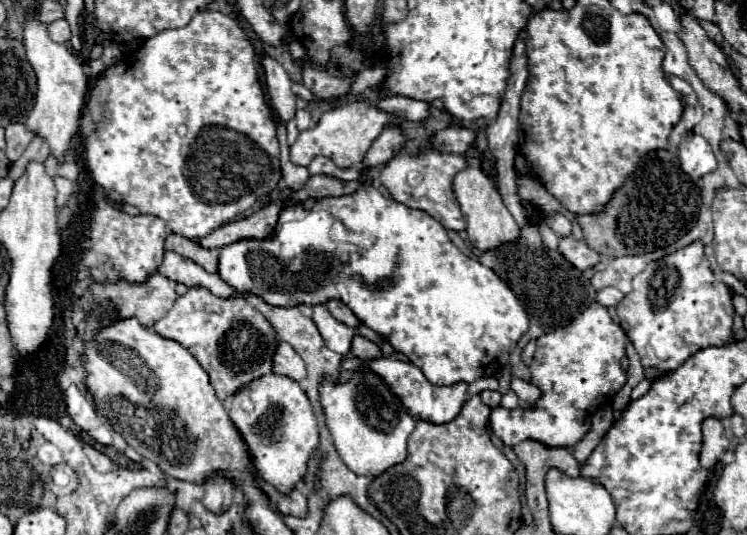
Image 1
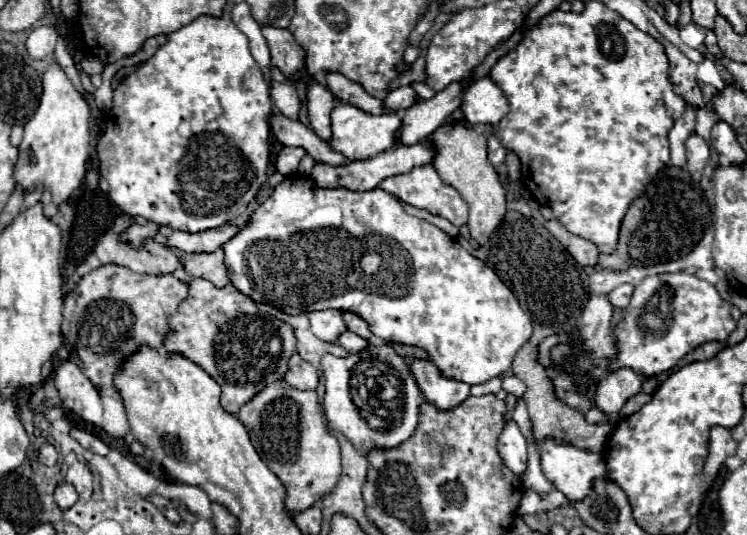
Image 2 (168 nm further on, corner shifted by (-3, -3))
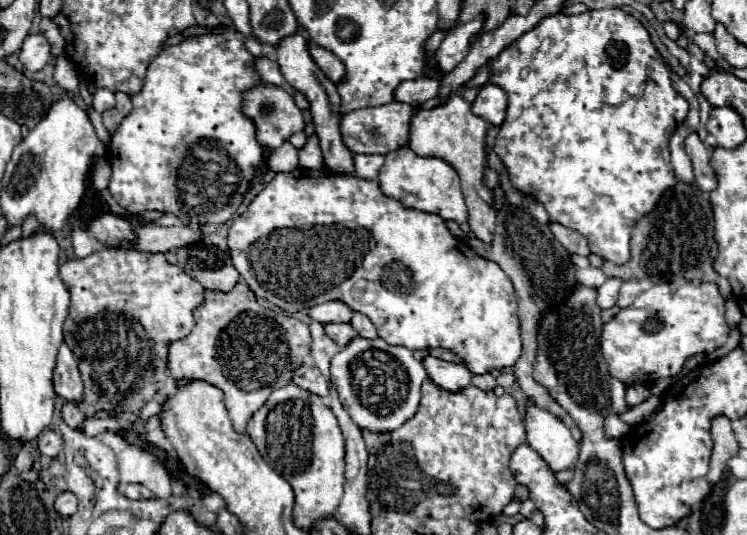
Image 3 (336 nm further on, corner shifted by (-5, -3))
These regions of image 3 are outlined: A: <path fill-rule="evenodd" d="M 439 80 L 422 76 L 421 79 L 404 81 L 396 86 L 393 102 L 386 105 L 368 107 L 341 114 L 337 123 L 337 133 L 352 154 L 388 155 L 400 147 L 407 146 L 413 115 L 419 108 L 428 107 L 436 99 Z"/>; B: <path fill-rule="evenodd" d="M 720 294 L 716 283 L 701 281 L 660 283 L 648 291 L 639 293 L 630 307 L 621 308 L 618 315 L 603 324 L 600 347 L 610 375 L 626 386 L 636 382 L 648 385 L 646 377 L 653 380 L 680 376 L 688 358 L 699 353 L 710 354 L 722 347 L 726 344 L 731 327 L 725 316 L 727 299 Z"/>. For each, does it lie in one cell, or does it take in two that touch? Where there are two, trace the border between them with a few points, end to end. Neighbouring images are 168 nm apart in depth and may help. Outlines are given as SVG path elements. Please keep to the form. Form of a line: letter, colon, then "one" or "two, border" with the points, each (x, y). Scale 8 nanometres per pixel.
A: two, border (393, 101), (405, 102), (417, 109)
B: one

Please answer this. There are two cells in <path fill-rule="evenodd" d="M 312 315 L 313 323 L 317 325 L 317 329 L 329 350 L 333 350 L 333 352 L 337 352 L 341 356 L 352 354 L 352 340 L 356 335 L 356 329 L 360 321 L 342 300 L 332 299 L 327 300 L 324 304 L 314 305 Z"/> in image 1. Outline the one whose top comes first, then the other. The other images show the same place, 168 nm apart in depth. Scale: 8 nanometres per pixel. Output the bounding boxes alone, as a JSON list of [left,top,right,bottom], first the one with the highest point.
[[324,300,360,329],[312,304,356,356]]

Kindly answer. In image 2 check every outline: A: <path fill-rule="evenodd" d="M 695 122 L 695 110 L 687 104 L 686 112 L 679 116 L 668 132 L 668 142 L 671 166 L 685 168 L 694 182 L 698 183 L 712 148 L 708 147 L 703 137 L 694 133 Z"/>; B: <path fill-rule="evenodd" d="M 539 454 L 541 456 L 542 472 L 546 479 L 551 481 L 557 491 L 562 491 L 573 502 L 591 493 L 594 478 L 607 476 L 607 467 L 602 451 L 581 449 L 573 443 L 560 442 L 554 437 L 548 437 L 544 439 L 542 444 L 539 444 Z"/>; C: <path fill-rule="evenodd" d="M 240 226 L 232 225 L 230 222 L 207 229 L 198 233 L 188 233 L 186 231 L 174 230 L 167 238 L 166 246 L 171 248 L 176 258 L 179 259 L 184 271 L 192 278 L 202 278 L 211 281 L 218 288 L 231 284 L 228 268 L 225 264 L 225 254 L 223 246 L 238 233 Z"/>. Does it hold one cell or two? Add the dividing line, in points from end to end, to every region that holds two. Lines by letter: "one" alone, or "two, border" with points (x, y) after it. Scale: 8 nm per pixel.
A: two, border (694, 133), (684, 143), (685, 167)
B: one
C: two, border (171, 248), (175, 247), (185, 252), (212, 252), (216, 248), (222, 248)

